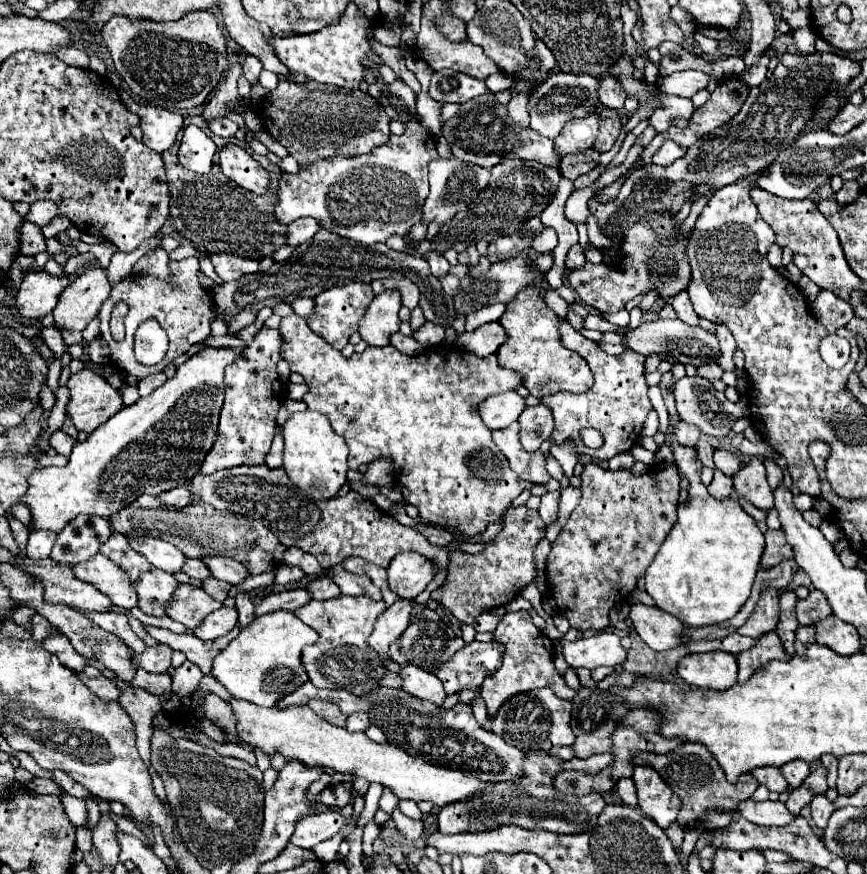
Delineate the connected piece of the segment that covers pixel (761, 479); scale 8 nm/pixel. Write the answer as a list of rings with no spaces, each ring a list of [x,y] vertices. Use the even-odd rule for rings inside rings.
[[[753,457],[731,479],[733,479],[733,489],[741,497],[751,501],[755,507],[763,511],[769,511],[773,507],[773,491],[765,477],[765,465],[759,457]]]

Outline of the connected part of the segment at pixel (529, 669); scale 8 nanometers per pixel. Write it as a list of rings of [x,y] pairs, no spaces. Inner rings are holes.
[[[515,611],[515,613],[505,613],[503,619],[499,621],[495,629],[495,641],[501,643],[503,649],[503,663],[501,667],[483,681],[481,685],[481,697],[487,703],[487,711],[491,717],[495,717],[497,709],[501,703],[517,693],[539,689],[539,687],[549,687],[553,693],[561,699],[573,699],[577,695],[575,689],[571,689],[563,675],[555,669],[554,665],[554,642],[543,635],[531,621],[531,615],[527,611]]]

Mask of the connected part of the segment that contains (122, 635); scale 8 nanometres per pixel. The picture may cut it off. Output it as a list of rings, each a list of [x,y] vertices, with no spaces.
[[[81,611],[83,615],[87,615],[93,623],[97,623],[101,629],[117,635],[119,639],[123,639],[135,653],[141,653],[145,649],[145,643],[131,631],[129,623],[127,623],[127,615],[125,613],[97,613],[97,611]]]

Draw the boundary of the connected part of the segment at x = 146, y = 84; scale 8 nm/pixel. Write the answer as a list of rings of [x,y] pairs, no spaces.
[[[195,11],[179,21],[165,23],[115,15],[105,23],[101,35],[117,75],[127,83],[131,93],[149,105],[159,105],[171,111],[203,105],[229,67],[225,27],[221,27],[211,11]]]

